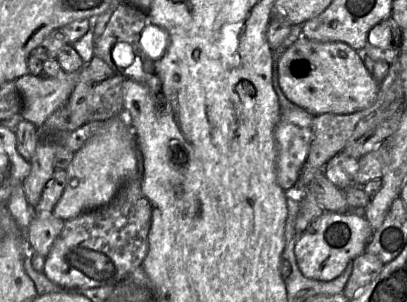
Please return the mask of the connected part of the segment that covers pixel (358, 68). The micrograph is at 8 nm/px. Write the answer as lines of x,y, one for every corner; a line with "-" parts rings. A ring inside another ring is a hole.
300,37
281,56
278,63
278,82
286,98
313,115
345,115
364,110
377,99
380,84
366,69
361,53
342,42
319,42

